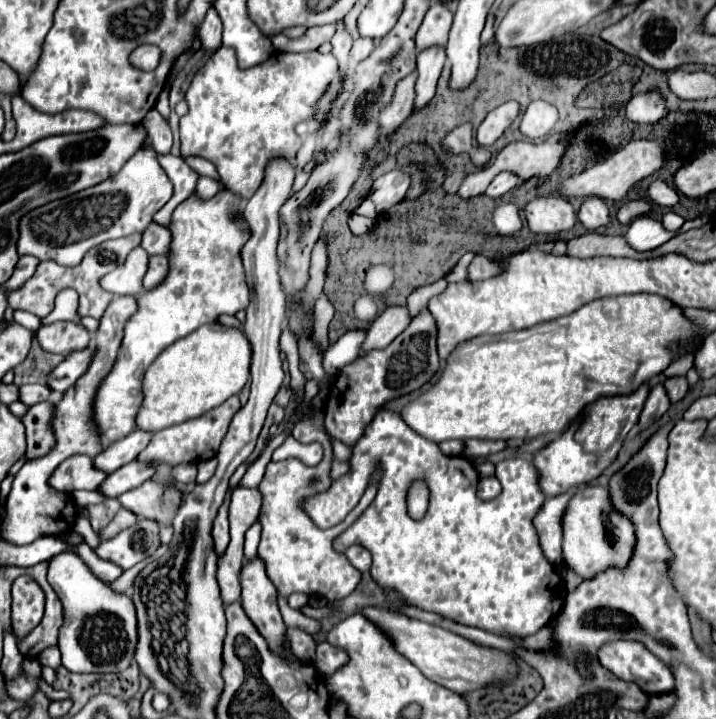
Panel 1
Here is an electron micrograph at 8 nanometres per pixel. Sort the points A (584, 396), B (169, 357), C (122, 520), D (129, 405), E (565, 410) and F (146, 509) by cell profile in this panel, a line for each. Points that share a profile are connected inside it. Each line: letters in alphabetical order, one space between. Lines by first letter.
A E
B
C
D
F

